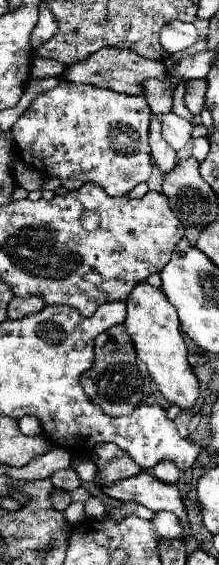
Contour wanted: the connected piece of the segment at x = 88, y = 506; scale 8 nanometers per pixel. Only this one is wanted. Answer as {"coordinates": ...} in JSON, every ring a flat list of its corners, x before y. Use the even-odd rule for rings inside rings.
{"coordinates":[[91,497,85,503,85,513,87,513,87,517,97,519,97,521,105,521,107,519,107,509,103,507,103,503,97,497]]}

